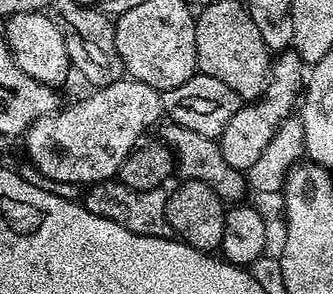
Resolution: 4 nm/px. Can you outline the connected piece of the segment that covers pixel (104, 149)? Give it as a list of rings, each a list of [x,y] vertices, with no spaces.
[[[120,78],[114,84],[99,86],[92,95],[67,108],[40,116],[28,126],[22,140],[28,148],[31,166],[52,180],[89,186],[115,178],[120,167],[143,138],[142,133],[164,117],[163,96],[157,89],[132,78]]]

